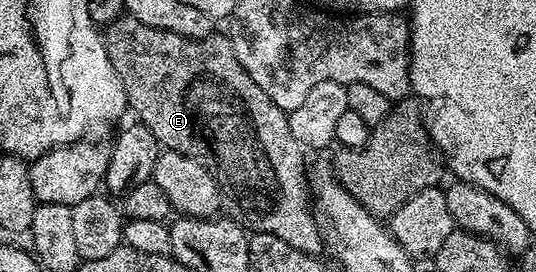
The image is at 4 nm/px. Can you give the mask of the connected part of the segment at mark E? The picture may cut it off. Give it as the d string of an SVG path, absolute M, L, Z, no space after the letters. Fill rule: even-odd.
M121 16L105 27L104 41L108 56L124 84L126 100L132 114L134 110L133 117L137 121L143 122L148 128L148 132L152 132L152 136L156 136L159 147L172 152L180 152L184 156L192 156L192 160L204 164L208 168L208 172L212 172L218 190L222 193L225 213L229 217L245 226L247 231L255 234L271 234L284 240L284 244L292 244L292 248L305 254L318 256L323 253L321 250L324 250L324 234L320 229L319 219L312 209L312 191L308 185L308 169L306 170L306 162L302 159L304 150L299 146L296 136L292 136L287 111L280 109L268 96L268 92L264 92L264 88L260 88L260 84L256 84L256 80L252 80L252 76L248 76L248 72L244 72L244 64L240 64L240 60L236 60L230 39L225 33L215 32L208 38L185 38L176 36L172 32L164 32L160 28L148 28L148 24L140 24L140 20L135 18Z

